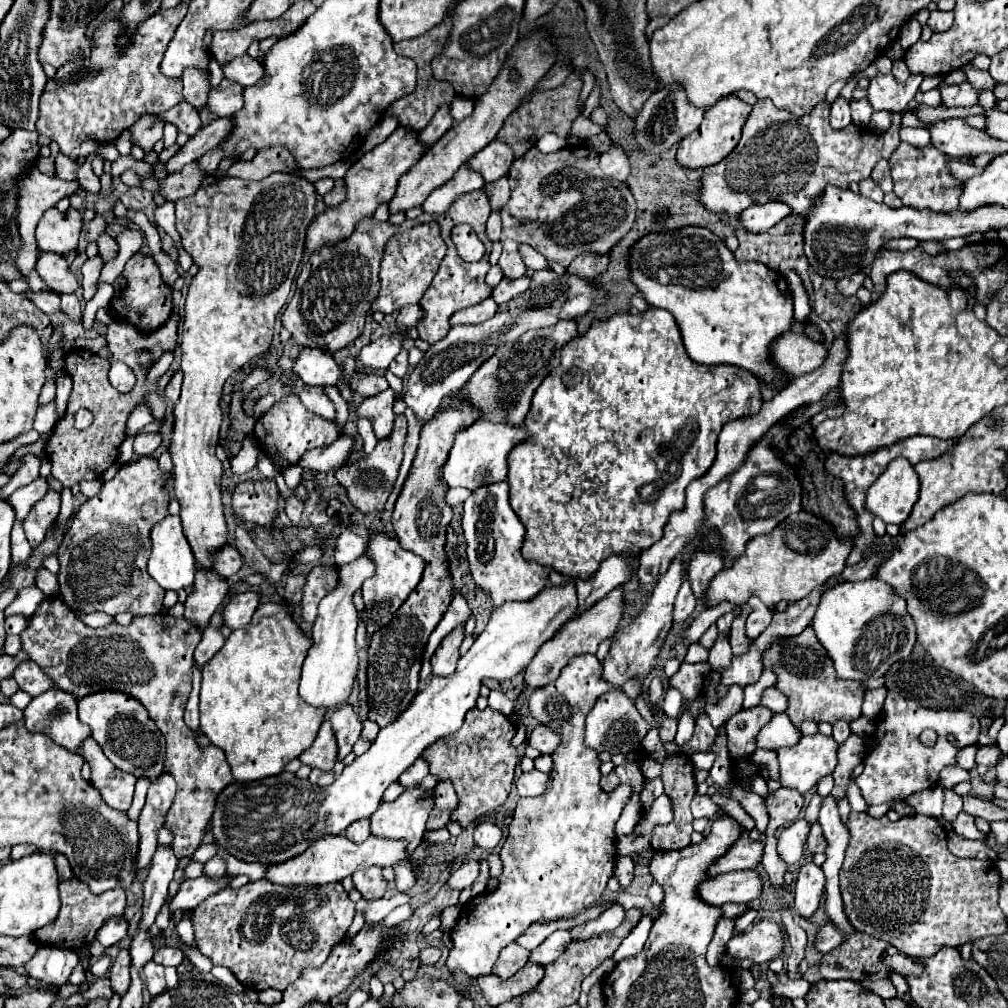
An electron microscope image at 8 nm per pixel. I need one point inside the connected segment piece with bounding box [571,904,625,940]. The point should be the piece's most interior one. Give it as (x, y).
(613, 916)

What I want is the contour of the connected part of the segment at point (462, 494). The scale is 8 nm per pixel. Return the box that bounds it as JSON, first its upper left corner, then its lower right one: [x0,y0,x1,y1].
[444,488,471,508]

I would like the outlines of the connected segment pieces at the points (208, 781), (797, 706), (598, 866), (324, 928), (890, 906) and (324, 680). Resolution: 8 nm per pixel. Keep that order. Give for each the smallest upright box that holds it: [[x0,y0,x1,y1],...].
[[21,596,233,858],[763,626,863,728],[447,654,632,978],[193,880,355,990],[841,812,1007,956],[299,556,373,712]]

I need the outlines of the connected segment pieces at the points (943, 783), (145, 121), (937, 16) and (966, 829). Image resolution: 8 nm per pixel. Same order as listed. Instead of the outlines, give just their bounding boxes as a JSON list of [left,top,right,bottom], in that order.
[[939,766,969,788],[129,114,165,152],[927,10,953,32],[953,812,987,840]]

